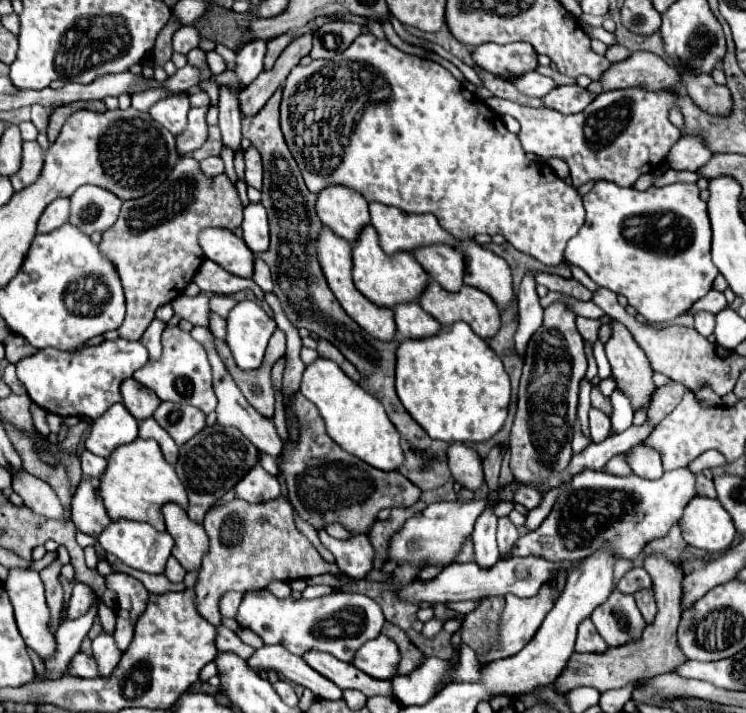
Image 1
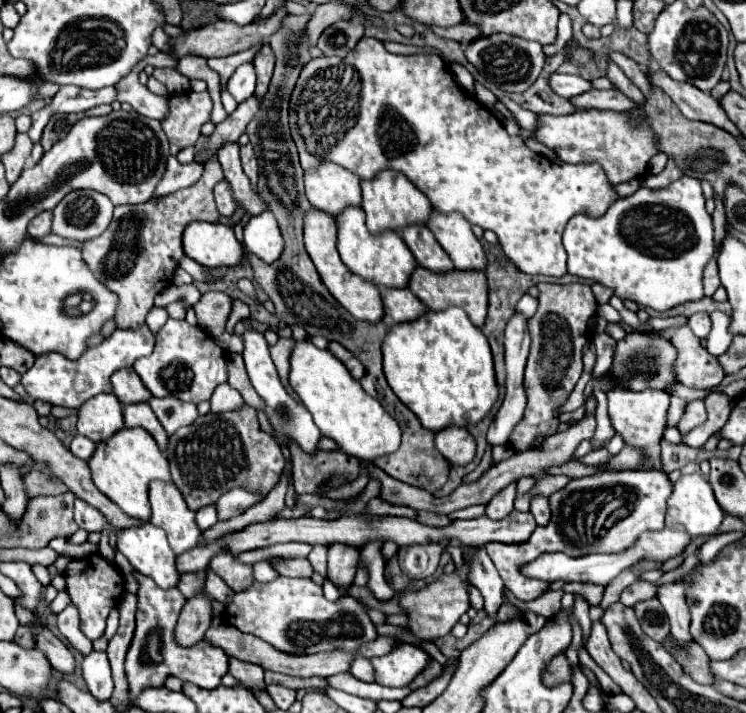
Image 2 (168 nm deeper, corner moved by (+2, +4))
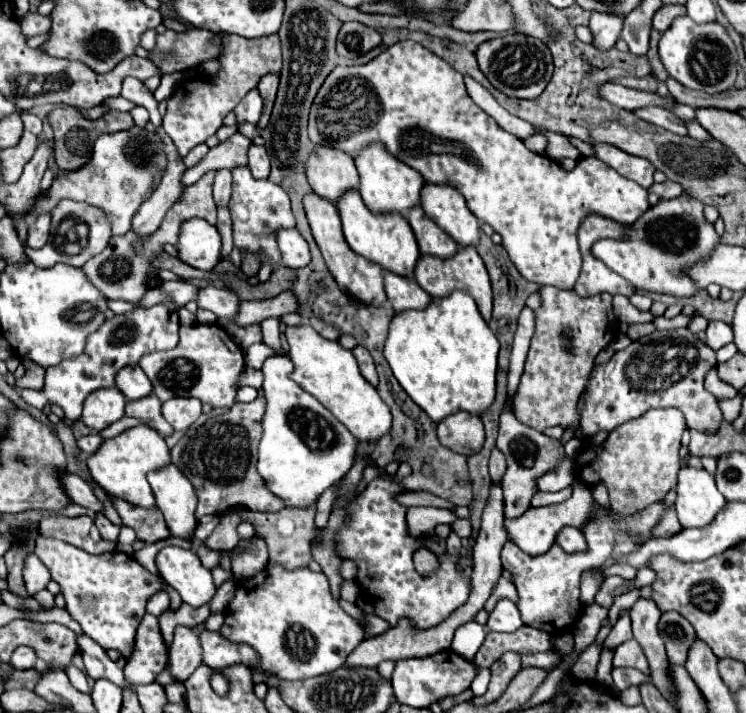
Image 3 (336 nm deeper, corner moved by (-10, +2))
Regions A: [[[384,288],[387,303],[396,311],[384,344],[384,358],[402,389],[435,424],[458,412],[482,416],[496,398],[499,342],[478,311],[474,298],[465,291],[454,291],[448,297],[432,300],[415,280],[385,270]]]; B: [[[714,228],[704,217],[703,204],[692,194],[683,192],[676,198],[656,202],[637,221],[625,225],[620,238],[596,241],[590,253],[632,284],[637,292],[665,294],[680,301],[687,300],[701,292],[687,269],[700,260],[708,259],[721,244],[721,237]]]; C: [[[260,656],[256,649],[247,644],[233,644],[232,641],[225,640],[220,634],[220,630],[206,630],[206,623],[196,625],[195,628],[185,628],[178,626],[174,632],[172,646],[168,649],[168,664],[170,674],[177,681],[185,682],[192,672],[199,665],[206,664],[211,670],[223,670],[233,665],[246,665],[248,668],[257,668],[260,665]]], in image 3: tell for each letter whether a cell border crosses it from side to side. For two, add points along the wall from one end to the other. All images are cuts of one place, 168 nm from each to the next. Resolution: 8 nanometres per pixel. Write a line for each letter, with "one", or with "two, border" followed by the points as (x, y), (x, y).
A: two, border (433, 301), (420, 310), (396, 311)
B: one
C: two, border (205, 630), (199, 635), (204, 663)

